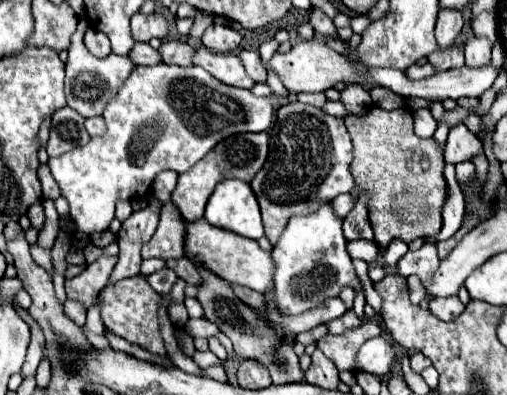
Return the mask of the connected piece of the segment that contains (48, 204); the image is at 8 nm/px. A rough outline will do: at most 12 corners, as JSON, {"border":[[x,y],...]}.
{"border":[[44,199],[46,223],[40,229],[38,243],[52,247],[60,227],[60,215],[54,201]]}

